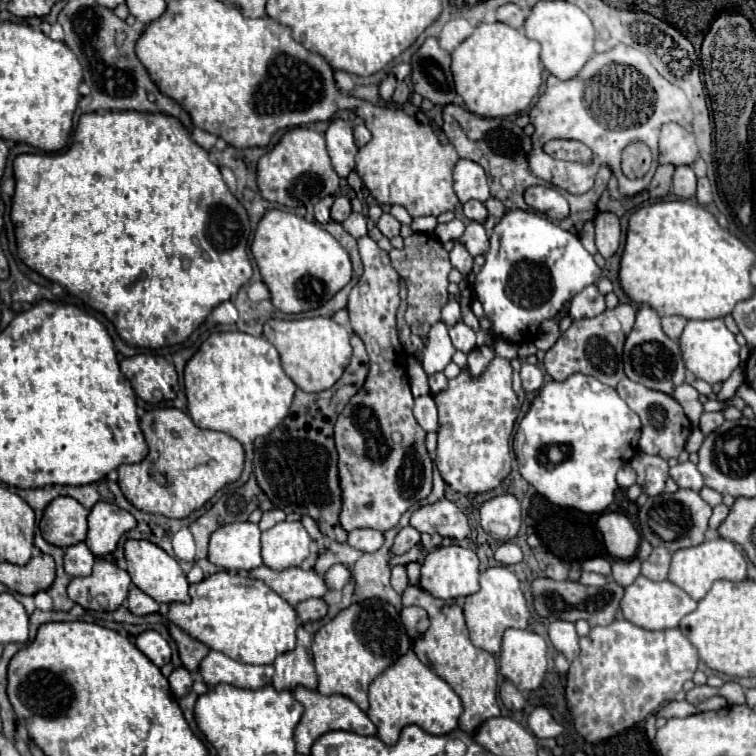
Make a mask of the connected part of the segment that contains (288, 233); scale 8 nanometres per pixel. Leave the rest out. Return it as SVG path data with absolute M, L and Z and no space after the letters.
M268 210L262 216L250 250L260 268L262 280L270 290L274 308L286 314L320 308L352 278L350 256L340 242L321 224L308 222L284 210Z

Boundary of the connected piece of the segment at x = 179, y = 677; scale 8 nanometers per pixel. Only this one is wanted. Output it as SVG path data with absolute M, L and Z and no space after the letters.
M184 666L176 668L176 670L168 676L168 682L170 682L170 688L172 688L174 698L182 698L182 696L186 696L186 694L190 692L190 688L192 688L190 672L188 672Z

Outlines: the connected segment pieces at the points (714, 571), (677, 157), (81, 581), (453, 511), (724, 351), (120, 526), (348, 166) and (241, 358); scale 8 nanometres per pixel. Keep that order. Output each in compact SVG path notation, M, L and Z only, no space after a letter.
M716 538L716 540L706 540L694 548L684 548L684 550L676 550L672 554L672 564L670 564L670 572L668 572L668 580L676 586L680 586L690 598L700 600L706 596L706 592L710 590L710 586L716 580L732 580L732 582L740 582L746 578L746 560L742 556L740 550L736 550L736 546L730 540L724 538Z
M676 122L664 124L660 134L660 164L688 166L698 158L698 146L694 134Z
M96 560L90 576L72 578L68 584L68 596L76 604L88 610L110 612L116 610L128 596L130 576L110 560Z
M446 498L414 510L410 516L410 524L418 532L440 534L444 538L464 540L466 536L470 536L468 518L454 502L450 502Z
M716 318L716 320L688 320L688 324L680 336L680 348L682 348L682 358L686 364L686 370L690 374L694 374L694 378L706 380L708 384L728 380L728 376L734 372L734 368L740 362L740 358L738 358L740 346L738 346L734 334L724 326L724 322L720 318Z
M96 502L96 506L88 514L88 536L86 546L96 556L104 556L116 550L120 536L136 526L136 518L118 508L116 504Z
M336 118L330 122L328 130L324 132L324 138L326 138L326 148L336 174L346 178L354 170L354 164L356 164L354 158L358 152L352 138L352 124L342 118Z
M246 332L210 334L186 362L184 386L194 424L226 432L240 444L270 434L286 418L296 392L296 384L280 366L276 348L266 338L256 338Z

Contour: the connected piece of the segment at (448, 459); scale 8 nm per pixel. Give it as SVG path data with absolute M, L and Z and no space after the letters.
M494 358L480 378L472 378L468 368L448 382L448 388L434 396L438 406L438 448L434 464L446 484L462 494L482 494L494 490L512 469L511 437L521 404L512 390L510 360Z

